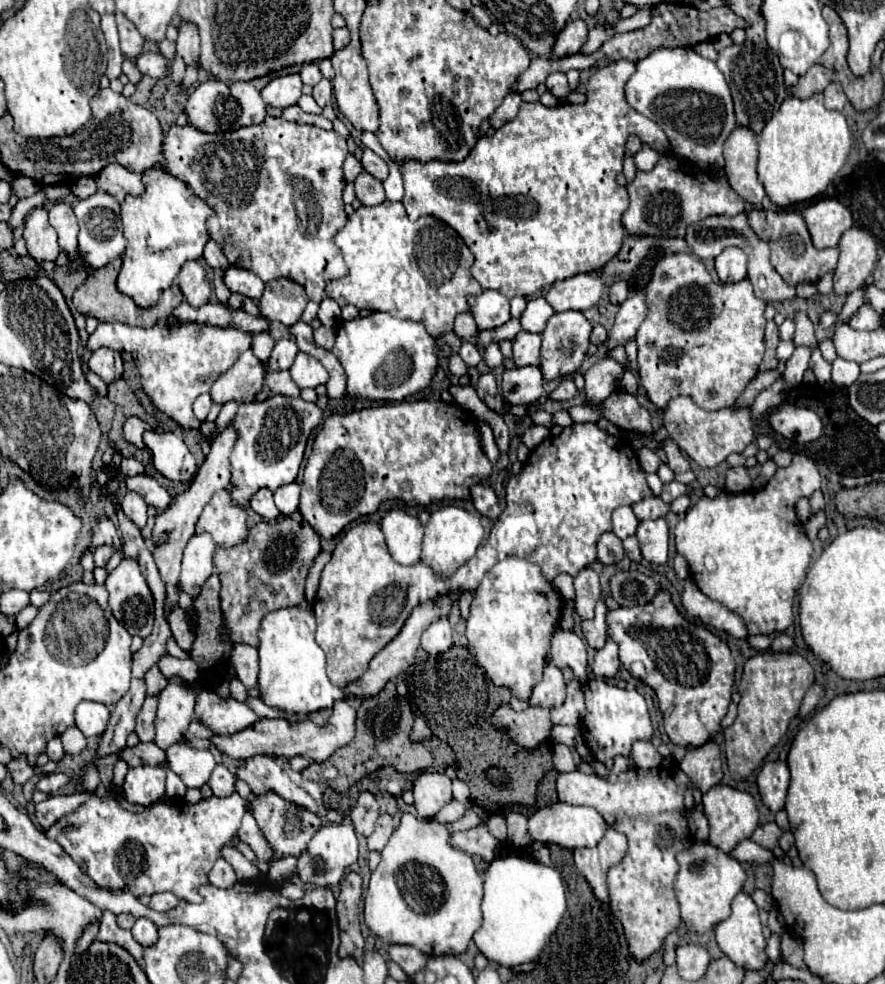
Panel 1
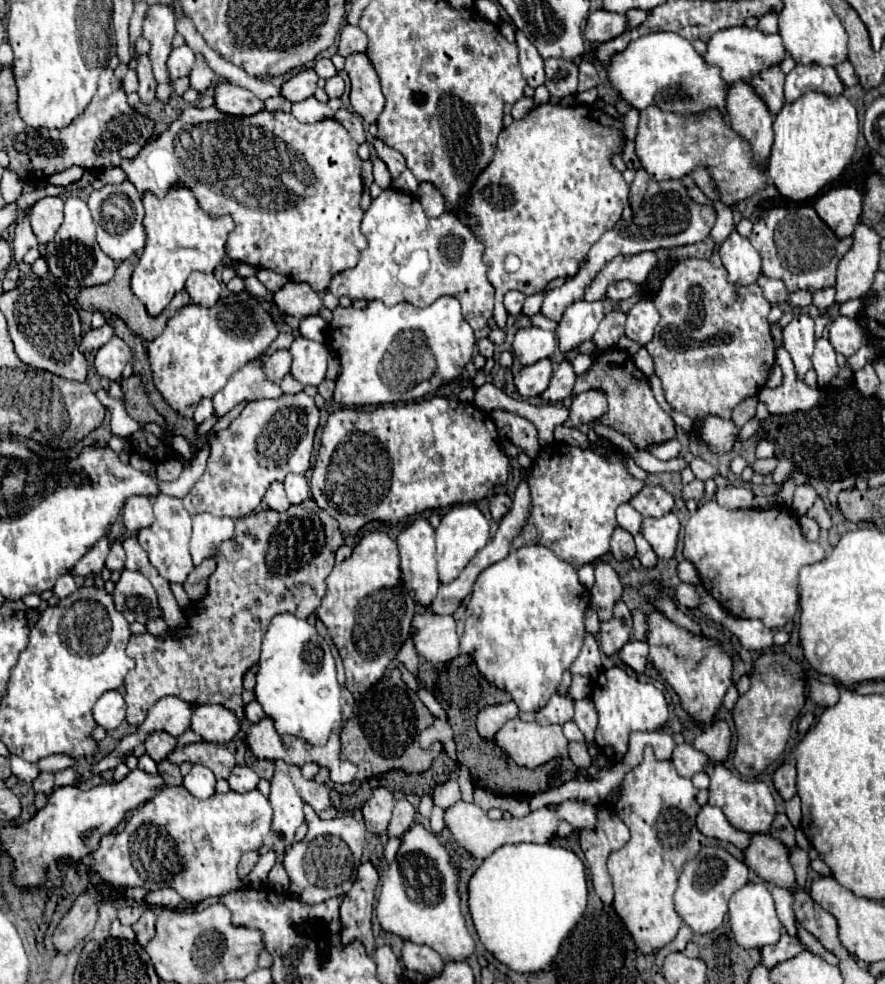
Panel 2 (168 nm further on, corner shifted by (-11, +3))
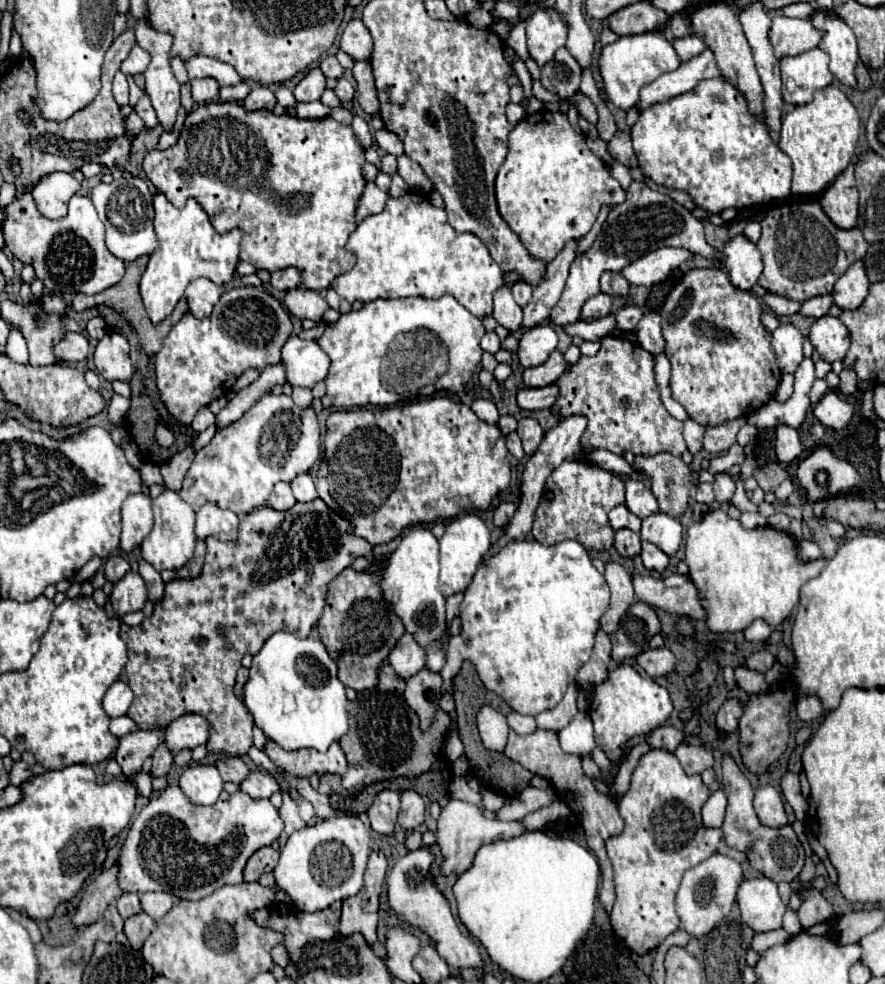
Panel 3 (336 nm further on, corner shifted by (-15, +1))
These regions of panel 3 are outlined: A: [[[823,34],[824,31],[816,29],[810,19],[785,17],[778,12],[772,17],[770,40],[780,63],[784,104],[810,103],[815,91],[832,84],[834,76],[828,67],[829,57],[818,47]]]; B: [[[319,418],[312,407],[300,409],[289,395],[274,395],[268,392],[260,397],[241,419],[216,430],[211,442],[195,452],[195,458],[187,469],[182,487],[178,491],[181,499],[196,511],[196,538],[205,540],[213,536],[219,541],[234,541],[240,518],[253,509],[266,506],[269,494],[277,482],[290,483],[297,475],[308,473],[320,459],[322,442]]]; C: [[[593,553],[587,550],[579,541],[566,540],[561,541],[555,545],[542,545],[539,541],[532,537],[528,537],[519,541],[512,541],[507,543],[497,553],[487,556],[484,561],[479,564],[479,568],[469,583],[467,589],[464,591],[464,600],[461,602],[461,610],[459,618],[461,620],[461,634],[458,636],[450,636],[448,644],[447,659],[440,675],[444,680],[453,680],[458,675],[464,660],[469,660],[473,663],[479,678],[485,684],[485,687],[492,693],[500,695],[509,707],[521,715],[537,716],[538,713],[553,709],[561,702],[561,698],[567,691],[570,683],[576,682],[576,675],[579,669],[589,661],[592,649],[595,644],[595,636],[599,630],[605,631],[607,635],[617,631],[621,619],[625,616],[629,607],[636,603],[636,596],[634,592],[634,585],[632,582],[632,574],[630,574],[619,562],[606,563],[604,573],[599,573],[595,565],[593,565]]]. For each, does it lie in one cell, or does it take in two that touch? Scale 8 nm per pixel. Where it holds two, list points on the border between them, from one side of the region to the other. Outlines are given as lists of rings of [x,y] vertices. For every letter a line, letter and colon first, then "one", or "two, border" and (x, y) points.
A: two, border (817, 46), (797, 54), (783, 55), (778, 60)
B: two, border (198, 511), (205, 502), (214, 501), (222, 508), (228, 508), (240, 517)
C: two, border (604, 573), (603, 576), (609, 588), (609, 601), (606, 610), (599, 619), (600, 629)

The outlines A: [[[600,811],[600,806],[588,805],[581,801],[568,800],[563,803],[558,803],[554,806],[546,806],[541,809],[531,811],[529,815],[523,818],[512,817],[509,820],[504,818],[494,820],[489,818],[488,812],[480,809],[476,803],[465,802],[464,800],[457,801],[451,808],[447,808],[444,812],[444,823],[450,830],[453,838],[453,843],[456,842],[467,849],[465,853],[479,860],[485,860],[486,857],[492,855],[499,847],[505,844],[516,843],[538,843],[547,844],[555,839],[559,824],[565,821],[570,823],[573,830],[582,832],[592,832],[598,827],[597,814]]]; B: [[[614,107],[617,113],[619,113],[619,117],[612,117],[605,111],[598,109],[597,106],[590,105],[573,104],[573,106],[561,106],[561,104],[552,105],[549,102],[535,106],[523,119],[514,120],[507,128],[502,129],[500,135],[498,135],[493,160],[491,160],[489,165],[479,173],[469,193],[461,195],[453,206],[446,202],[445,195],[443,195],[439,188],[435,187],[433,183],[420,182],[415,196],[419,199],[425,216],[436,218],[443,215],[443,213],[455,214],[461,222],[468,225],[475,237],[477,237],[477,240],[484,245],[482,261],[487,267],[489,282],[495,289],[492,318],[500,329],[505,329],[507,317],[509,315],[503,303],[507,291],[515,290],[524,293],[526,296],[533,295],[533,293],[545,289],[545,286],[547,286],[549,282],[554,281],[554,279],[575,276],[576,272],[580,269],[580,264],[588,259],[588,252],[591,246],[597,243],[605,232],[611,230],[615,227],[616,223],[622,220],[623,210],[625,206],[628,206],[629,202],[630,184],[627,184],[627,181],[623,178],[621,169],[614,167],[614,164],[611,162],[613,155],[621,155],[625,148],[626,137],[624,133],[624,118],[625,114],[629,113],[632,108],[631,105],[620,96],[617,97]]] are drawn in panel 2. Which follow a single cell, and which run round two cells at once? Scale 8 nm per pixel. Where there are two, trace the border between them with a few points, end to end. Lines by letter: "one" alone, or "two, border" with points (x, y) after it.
A: one
B: one

